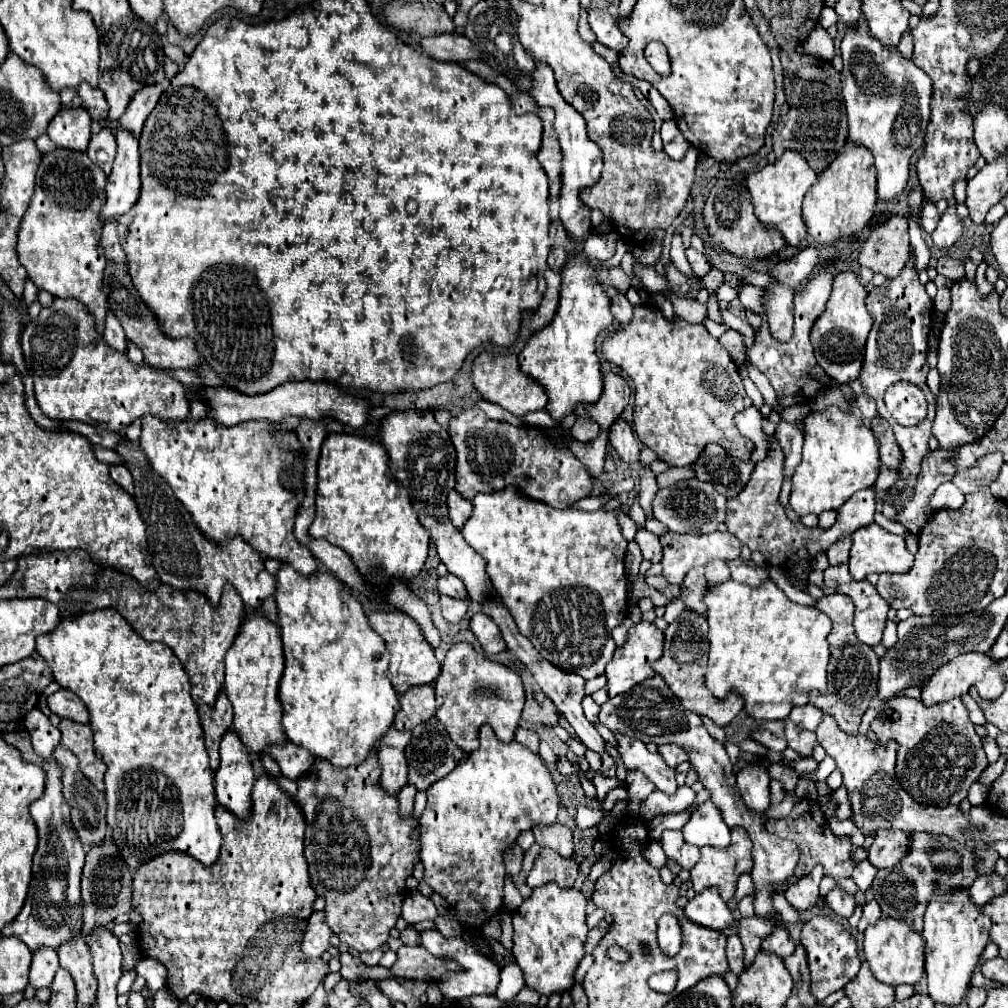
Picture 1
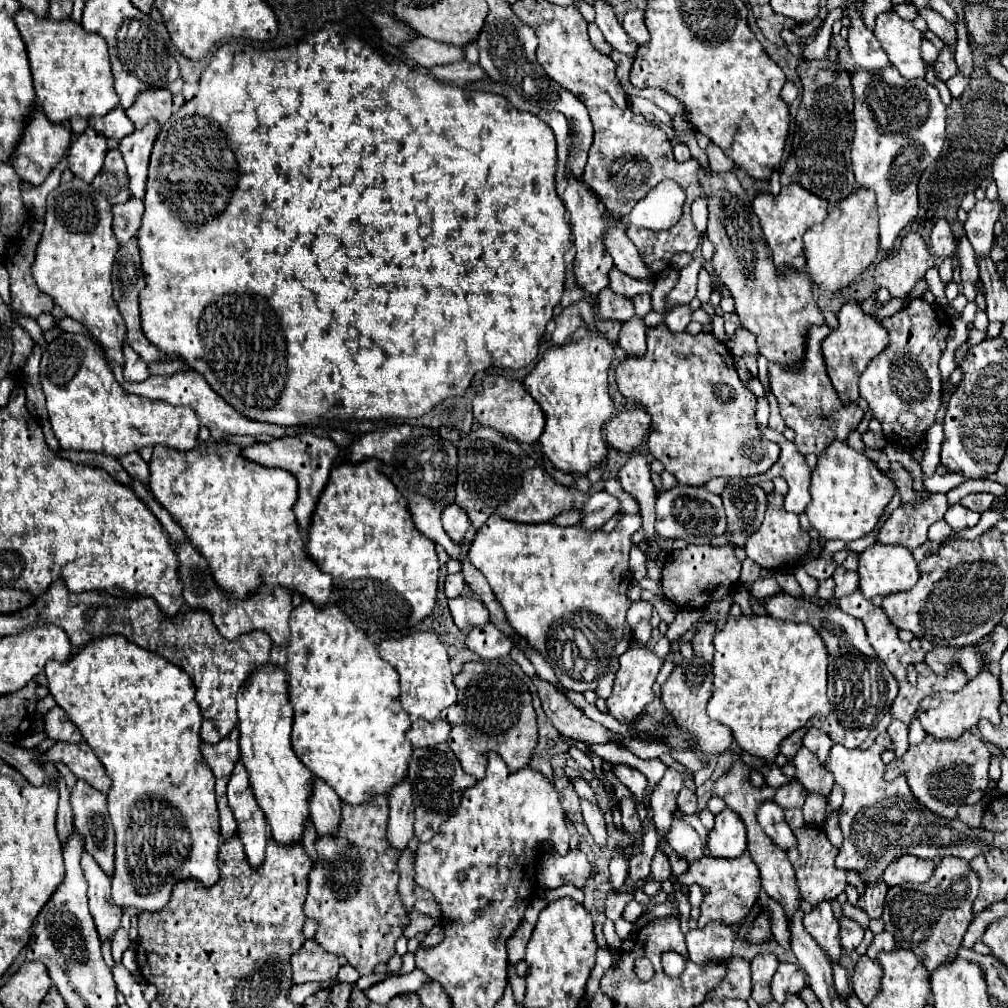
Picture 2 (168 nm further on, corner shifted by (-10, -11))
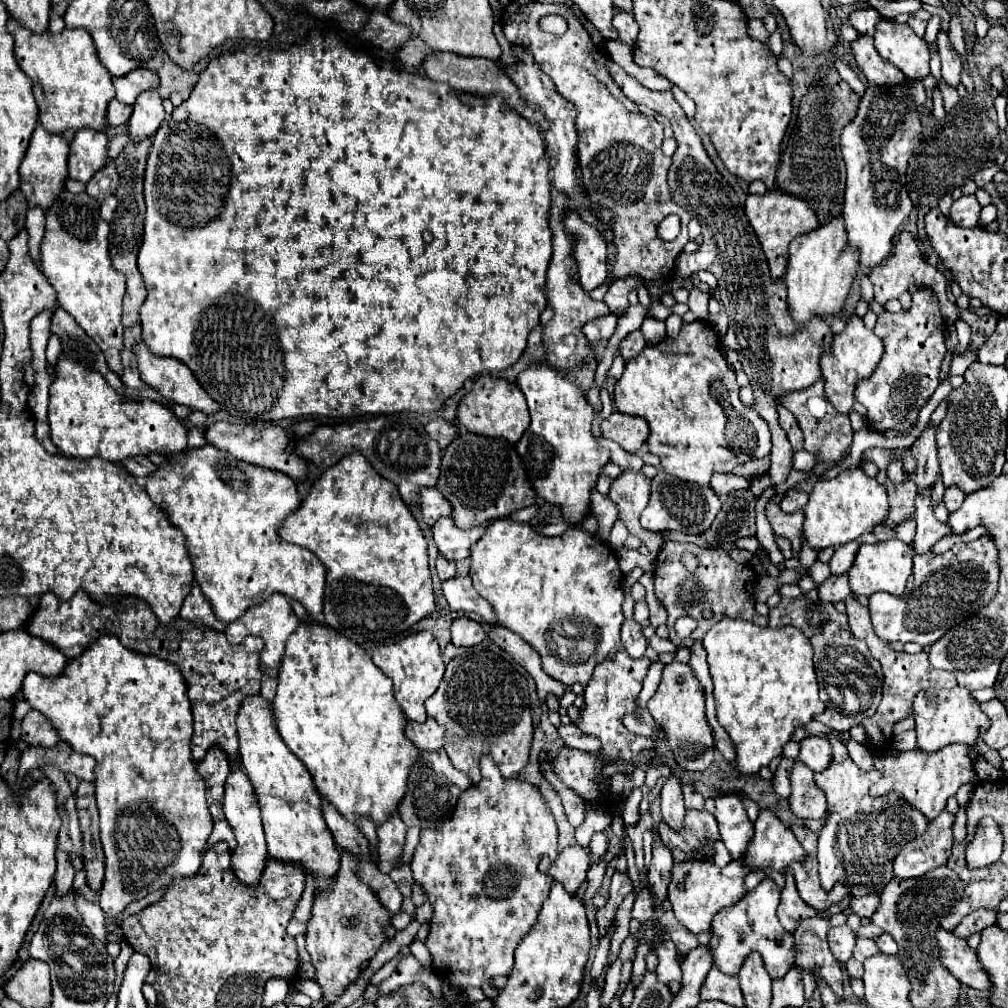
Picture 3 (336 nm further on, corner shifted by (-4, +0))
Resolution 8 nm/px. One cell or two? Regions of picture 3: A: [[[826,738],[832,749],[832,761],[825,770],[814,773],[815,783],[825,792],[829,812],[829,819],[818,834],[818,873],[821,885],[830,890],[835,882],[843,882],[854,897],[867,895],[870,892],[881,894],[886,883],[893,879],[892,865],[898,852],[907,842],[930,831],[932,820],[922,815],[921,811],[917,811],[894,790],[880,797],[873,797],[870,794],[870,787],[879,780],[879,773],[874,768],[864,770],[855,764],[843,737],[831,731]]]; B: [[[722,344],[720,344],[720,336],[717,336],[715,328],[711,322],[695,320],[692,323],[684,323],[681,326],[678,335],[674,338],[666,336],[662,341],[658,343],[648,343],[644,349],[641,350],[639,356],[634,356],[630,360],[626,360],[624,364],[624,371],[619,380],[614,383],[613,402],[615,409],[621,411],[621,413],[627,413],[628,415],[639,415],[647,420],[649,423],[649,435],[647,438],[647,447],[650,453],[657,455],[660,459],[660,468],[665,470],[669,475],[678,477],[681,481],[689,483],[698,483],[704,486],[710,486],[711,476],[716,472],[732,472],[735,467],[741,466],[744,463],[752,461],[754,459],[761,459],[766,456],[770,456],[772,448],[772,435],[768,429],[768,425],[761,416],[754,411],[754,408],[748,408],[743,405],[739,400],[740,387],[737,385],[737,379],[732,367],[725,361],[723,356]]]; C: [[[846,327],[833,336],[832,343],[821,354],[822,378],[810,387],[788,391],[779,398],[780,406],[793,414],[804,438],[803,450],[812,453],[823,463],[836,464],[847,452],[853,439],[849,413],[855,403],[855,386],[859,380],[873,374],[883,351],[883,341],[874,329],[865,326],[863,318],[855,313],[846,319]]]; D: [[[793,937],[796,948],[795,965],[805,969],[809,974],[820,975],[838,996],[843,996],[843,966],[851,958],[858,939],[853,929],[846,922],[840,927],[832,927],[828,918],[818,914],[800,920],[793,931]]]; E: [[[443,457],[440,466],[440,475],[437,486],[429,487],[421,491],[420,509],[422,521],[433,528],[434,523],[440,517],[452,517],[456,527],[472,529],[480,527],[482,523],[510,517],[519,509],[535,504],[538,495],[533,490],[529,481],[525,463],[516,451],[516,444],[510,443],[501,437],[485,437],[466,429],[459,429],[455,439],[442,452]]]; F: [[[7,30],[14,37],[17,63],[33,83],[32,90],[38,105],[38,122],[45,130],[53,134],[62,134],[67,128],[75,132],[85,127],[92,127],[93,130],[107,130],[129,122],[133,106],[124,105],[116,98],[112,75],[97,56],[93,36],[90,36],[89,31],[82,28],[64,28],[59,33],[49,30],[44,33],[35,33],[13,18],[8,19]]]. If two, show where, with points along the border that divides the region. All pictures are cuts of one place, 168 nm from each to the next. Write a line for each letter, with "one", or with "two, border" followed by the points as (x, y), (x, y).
A: one
B: one
C: two, border (823, 378), (825, 398), (839, 412), (848, 414)
D: two, border (831, 925), (827, 932), (827, 944), (829, 950), (842, 966)
E: two, border (437, 486), (437, 489), (452, 506), (451, 516)
F: two, border (115, 98), (106, 106), (105, 126), (107, 128)

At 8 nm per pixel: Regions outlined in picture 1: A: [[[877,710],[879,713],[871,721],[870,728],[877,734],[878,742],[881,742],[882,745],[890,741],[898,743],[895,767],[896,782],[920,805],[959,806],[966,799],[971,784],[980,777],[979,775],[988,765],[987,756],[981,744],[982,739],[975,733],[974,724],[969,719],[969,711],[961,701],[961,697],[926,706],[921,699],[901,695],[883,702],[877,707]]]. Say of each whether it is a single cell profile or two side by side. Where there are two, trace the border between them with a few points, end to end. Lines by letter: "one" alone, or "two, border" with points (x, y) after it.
A: one

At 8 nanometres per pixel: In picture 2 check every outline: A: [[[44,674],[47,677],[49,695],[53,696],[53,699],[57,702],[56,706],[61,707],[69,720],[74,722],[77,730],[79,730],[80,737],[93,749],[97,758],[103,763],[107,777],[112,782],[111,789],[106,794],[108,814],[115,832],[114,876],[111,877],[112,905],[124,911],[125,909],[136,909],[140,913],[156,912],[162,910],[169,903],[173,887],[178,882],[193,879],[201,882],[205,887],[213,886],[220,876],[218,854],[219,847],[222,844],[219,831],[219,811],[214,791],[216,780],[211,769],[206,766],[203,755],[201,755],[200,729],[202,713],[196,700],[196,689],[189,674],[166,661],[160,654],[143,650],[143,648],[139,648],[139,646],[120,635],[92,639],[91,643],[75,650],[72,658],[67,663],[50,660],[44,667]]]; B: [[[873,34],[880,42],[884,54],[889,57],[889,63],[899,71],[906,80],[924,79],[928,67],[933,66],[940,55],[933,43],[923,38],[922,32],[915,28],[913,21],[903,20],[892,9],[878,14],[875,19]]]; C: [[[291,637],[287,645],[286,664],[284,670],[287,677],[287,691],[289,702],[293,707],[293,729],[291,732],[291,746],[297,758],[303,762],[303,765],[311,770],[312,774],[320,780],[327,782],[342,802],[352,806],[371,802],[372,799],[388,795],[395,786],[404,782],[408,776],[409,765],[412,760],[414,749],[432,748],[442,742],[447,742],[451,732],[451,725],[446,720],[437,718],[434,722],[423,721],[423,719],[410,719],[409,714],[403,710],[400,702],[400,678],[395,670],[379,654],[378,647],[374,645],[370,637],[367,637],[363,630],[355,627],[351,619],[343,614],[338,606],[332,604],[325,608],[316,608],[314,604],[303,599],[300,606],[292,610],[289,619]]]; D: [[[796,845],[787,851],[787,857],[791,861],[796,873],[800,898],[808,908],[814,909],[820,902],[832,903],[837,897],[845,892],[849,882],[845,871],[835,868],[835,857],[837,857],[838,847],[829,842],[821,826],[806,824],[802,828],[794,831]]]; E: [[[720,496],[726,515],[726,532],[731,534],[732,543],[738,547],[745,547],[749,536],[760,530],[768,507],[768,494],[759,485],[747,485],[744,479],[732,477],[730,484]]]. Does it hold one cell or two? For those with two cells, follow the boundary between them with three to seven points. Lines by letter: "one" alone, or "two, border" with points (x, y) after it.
A: one
B: two, border (923, 38), (921, 41), (921, 54), (929, 65)
C: two, border (413, 720), (406, 731), (406, 737), (414, 748)
D: one
E: one

